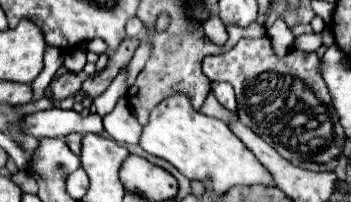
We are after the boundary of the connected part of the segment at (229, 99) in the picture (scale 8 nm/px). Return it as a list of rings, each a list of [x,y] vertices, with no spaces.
[[[220,82],[220,84],[216,84],[216,86],[212,88],[212,92],[216,94],[218,102],[220,102],[224,108],[228,108],[230,112],[236,112],[236,96],[234,96],[234,88],[232,88],[230,84]]]

